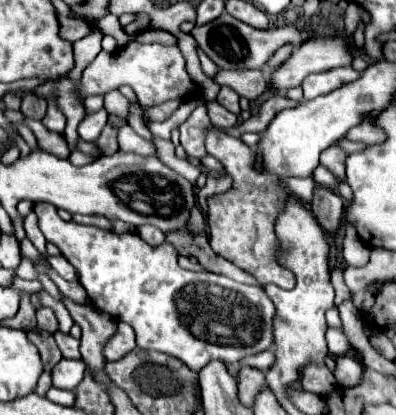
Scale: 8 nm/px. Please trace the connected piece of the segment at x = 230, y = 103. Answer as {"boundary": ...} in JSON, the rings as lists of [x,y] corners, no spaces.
{"boundary":[[[222,86],[220,88],[220,92],[218,92],[218,98],[216,98],[226,110],[230,110],[230,112],[234,112],[234,114],[240,114],[240,104],[238,104],[238,94],[232,90],[232,88],[228,88],[228,86]]]}

